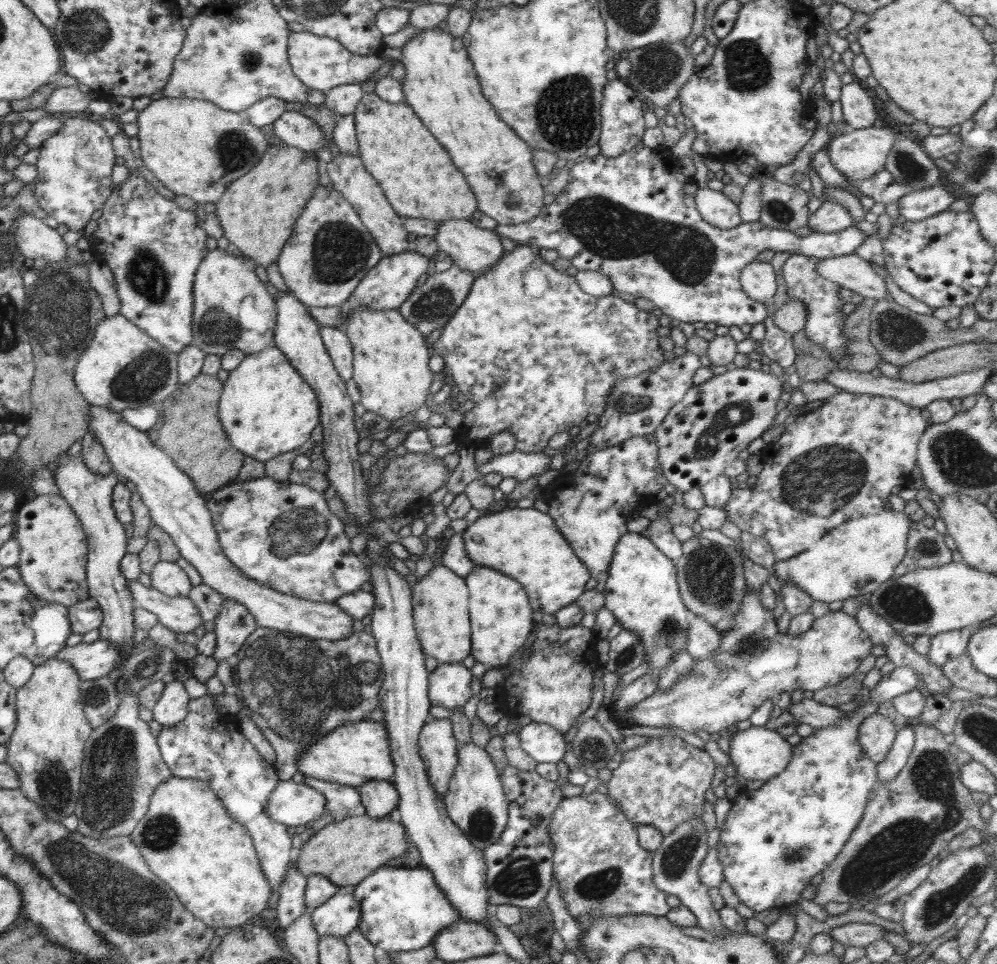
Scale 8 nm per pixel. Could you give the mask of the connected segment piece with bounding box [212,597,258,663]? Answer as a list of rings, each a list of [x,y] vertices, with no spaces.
[[[223,597],[223,607],[215,618],[216,646],[212,654],[216,662],[237,654],[257,626],[254,616],[239,602]]]

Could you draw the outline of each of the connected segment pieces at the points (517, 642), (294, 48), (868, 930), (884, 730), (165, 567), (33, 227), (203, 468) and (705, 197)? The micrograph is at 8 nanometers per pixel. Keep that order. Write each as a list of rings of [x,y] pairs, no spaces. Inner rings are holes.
[[[475,566],[464,579],[469,590],[471,655],[486,667],[506,666],[532,632],[532,607],[521,584],[498,570]]]
[[[289,31],[287,45],[289,63],[296,78],[308,88],[324,93],[341,84],[361,84],[389,60],[381,53],[368,56],[354,54],[336,39],[316,36],[308,31]]]
[[[852,922],[832,928],[829,933],[835,942],[845,947],[867,947],[871,942],[883,939],[885,932],[884,927],[879,925]]]
[[[879,713],[868,716],[858,726],[858,744],[874,764],[884,762],[896,739],[897,728],[893,720]]]
[[[161,560],[150,571],[151,585],[170,597],[187,597],[193,584],[180,562]]]
[[[26,212],[20,215],[14,227],[14,244],[25,256],[28,262],[37,258],[46,258],[50,265],[66,262],[68,246],[64,244],[62,236],[47,226],[45,222]]]
[[[200,373],[190,382],[180,384],[177,393],[163,403],[164,424],[157,430],[155,445],[175,462],[184,474],[190,476],[198,492],[207,496],[219,488],[238,481],[245,454],[230,446],[218,415],[218,404],[223,382],[216,374]]]
[[[709,187],[698,188],[695,194],[696,209],[702,219],[718,229],[732,229],[742,223],[738,205],[722,191]]]

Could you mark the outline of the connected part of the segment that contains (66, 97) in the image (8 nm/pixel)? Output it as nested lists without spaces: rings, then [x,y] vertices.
[[[56,87],[42,109],[54,116],[60,116],[60,113],[82,115],[88,112],[90,101],[88,95],[81,92],[78,87]]]

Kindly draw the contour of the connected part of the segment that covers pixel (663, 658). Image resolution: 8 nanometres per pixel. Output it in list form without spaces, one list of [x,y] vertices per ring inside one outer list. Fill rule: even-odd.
[[[628,531],[620,537],[602,592],[605,607],[612,612],[624,630],[635,632],[641,638],[645,646],[644,661],[649,664],[649,671],[626,687],[614,690],[610,711],[614,722],[619,725],[630,721],[630,710],[656,692],[660,673],[671,663],[675,652],[685,650],[689,624],[695,614],[686,608],[677,582],[675,561],[664,556],[649,538],[641,533]]]

